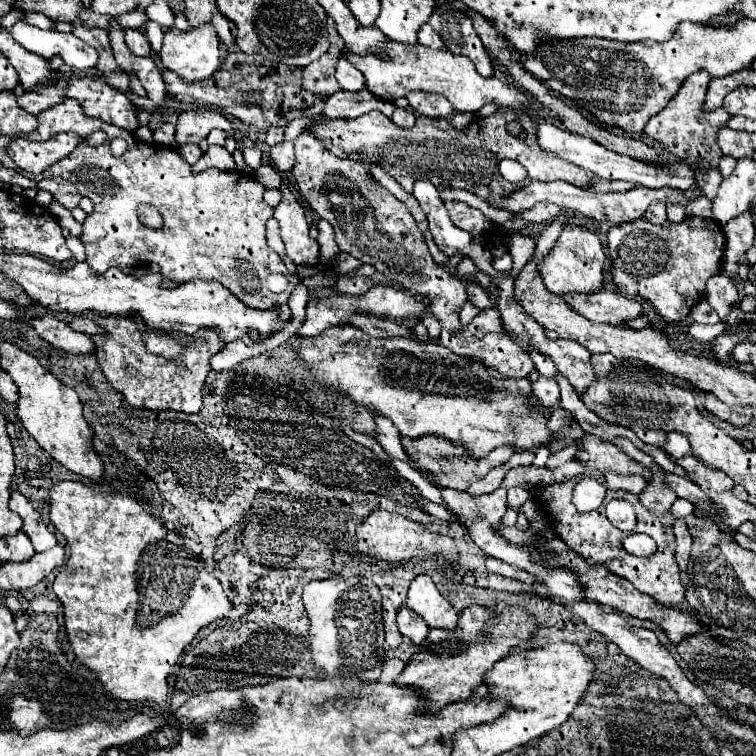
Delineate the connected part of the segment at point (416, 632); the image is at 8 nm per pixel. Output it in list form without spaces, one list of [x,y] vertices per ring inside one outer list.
[[[401,606],[401,610],[397,612],[397,626],[399,632],[413,640],[415,644],[421,644],[429,634],[429,626],[425,624],[425,620],[407,606]]]

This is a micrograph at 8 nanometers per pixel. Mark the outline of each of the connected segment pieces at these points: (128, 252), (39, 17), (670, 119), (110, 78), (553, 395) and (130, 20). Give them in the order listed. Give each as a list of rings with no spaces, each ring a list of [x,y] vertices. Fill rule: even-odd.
[[[69,98],[67,102],[61,102],[59,106],[45,110],[37,118],[39,118],[39,126],[31,136],[35,140],[49,140],[53,134],[59,134],[59,132],[75,132],[81,138],[89,136],[93,130],[107,132],[107,140],[99,148],[93,148],[93,146],[87,146],[81,142],[81,144],[77,144],[77,148],[69,156],[65,156],[63,160],[49,166],[43,174],[37,174],[37,176],[27,174],[27,178],[33,182],[39,182],[39,180],[49,178],[49,176],[67,178],[69,182],[73,182],[77,186],[81,196],[91,198],[95,208],[85,218],[83,232],[81,232],[79,240],[85,246],[85,254],[87,254],[85,262],[97,274],[103,274],[111,266],[115,266],[119,270],[129,270],[129,268],[141,268],[141,266],[155,262],[155,264],[159,264],[161,274],[177,284],[187,282],[191,278],[215,278],[223,286],[227,286],[241,302],[245,302],[251,308],[287,306],[287,298],[293,292],[293,288],[299,284],[299,278],[295,274],[291,274],[285,268],[281,256],[267,246],[265,222],[273,216],[273,206],[269,206],[263,200],[265,186],[253,174],[243,174],[237,170],[223,172],[217,168],[207,168],[203,172],[193,174],[191,164],[187,164],[177,150],[161,146],[161,144],[141,142],[131,132],[127,132],[123,128],[107,124],[99,118],[91,118],[83,112],[81,104],[73,98]],[[111,138],[125,138],[127,140],[127,152],[121,158],[115,158],[111,154],[111,148],[109,148]],[[139,204],[153,206],[163,216],[163,228],[155,230],[155,228],[143,226],[139,220],[139,214],[137,214]],[[271,274],[285,274],[285,278],[289,282],[285,292],[273,294],[267,288],[267,278]]]
[[[25,12],[25,22],[27,24],[33,24],[33,26],[37,26],[37,28],[55,28],[55,22],[51,22],[47,16],[43,16],[43,14],[35,14],[35,12],[31,12],[31,14],[27,14]]]
[[[697,70],[695,74],[691,74],[679,88],[677,96],[671,98],[671,102],[655,116],[649,118],[647,126],[645,126],[645,134],[651,136],[653,140],[661,142],[667,146],[669,152],[673,152],[675,156],[679,156],[681,160],[685,162],[699,162],[699,160],[705,160],[709,162],[709,184],[697,184],[705,196],[709,200],[715,200],[717,196],[717,190],[723,182],[723,176],[721,176],[721,170],[719,170],[719,160],[721,160],[721,154],[719,154],[719,146],[717,146],[717,130],[725,126],[725,122],[729,120],[729,114],[723,112],[723,114],[701,114],[701,104],[705,102],[705,92],[709,88],[709,82],[711,82],[711,74],[707,70]]]
[[[109,72],[109,74],[101,74],[101,78],[105,80],[105,82],[109,82],[109,86],[113,86],[113,88],[117,88],[117,90],[123,90],[123,92],[129,92],[131,88],[129,88],[129,84],[131,84],[131,78],[129,78],[129,74],[127,72]]]
[[[539,376],[533,382],[533,394],[537,396],[537,400],[545,406],[545,408],[553,408],[559,404],[559,386],[555,380]]]
[[[133,10],[129,14],[121,16],[121,30],[125,32],[127,28],[141,28],[147,22],[147,16],[143,10]]]

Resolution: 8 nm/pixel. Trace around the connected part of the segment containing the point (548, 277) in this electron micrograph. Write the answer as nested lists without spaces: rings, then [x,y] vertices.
[[[571,228],[563,230],[547,258],[541,262],[541,276],[551,294],[593,294],[603,288],[605,276],[603,276],[603,266],[605,266],[605,252],[601,246],[601,240],[585,230],[585,228]]]

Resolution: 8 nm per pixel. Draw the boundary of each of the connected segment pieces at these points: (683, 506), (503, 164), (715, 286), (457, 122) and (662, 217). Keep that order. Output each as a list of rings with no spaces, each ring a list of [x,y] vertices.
[[[677,498],[671,507],[671,512],[676,519],[685,518],[693,513],[694,505],[688,500]]]
[[[501,160],[499,162],[499,172],[509,182],[523,182],[527,178],[527,170],[515,160]]]
[[[725,274],[711,276],[707,280],[705,300],[711,304],[711,308],[719,314],[721,320],[727,320],[731,308],[737,306],[737,300],[739,300],[739,292],[737,292],[735,282],[731,278],[727,278]]]
[[[457,112],[452,118],[451,124],[456,129],[461,130],[469,126],[474,119],[475,115],[473,113]]]
[[[653,202],[649,204],[649,210],[645,212],[645,216],[651,224],[663,224],[667,220],[667,214],[665,214],[665,204],[663,202]]]

